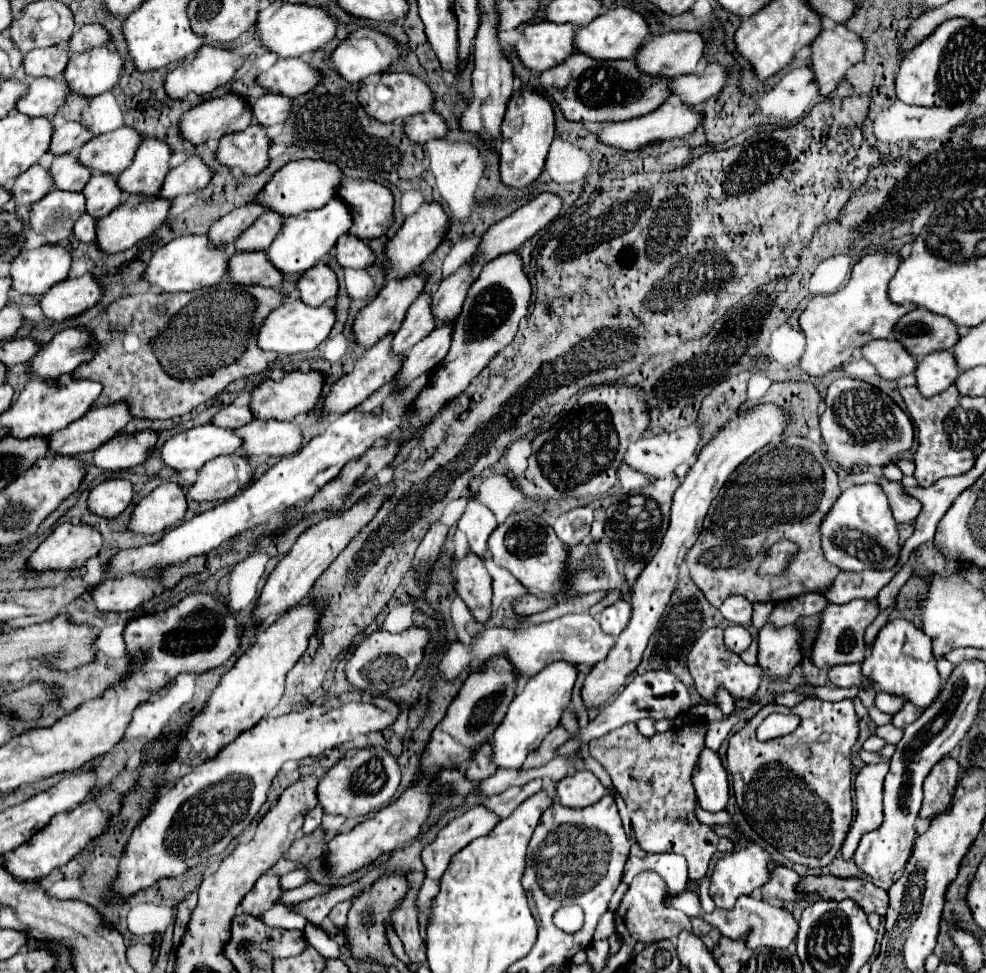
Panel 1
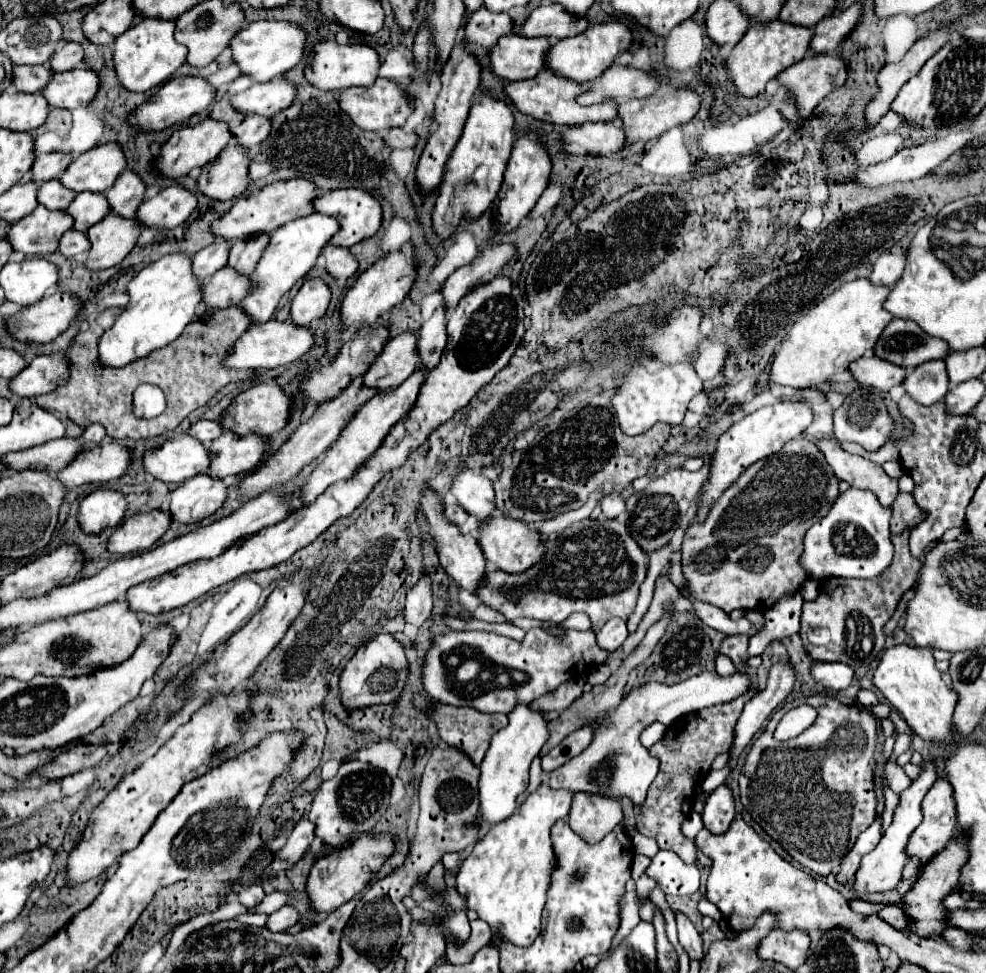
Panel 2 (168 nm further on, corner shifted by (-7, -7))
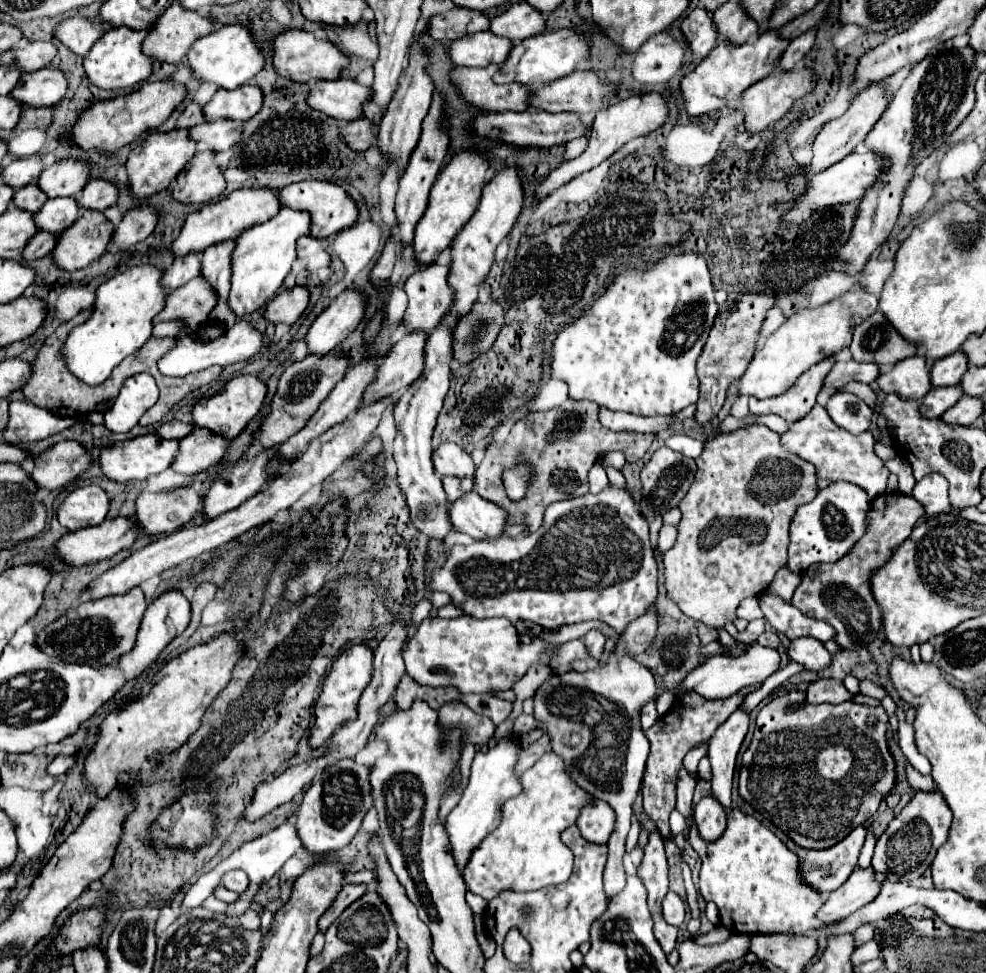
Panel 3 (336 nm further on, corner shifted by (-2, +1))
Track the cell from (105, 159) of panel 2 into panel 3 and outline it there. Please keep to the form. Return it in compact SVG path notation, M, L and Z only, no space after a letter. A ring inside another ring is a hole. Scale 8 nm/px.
M66 157L42 171L38 187L42 187L48 197L78 197L88 181L90 161Z

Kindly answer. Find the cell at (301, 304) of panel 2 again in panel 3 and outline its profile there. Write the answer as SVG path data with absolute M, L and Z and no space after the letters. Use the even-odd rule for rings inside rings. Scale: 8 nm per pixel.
M296 285L284 293L278 293L266 307L266 319L270 323L286 323L294 325L310 303L310 289L304 285Z

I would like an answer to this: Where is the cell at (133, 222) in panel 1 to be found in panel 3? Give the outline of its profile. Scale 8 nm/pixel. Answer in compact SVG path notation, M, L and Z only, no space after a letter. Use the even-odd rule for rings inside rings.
M82 211L74 227L60 233L54 263L66 271L78 271L106 253L112 235L114 225L102 213Z

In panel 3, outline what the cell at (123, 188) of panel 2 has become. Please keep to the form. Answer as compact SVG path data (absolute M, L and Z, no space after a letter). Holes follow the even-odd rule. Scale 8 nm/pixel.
M90 179L82 189L82 193L78 195L78 203L86 209L104 211L118 201L118 193L120 189L116 183L106 179Z

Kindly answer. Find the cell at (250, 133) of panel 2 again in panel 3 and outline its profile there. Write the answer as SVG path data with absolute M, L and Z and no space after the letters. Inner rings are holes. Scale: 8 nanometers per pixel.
M216 119L214 123L200 123L190 129L190 137L210 151L226 151L234 143L238 143L238 135L242 135L242 123L234 123L232 119Z

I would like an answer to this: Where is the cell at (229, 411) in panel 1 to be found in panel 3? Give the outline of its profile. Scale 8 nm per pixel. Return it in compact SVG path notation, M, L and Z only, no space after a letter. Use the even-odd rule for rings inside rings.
M172 419L172 421L166 421L162 423L162 427L158 427L158 435L162 435L164 439L182 439L186 435L190 435L194 431L194 423L184 423L184 421L178 421L178 419Z

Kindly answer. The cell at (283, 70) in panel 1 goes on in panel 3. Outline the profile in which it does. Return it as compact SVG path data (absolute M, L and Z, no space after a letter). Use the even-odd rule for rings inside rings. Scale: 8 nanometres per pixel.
M246 83L236 87L234 91L222 91L212 97L212 101L204 107L206 121L214 119L234 119L234 121L248 121L262 109L264 93L258 85Z

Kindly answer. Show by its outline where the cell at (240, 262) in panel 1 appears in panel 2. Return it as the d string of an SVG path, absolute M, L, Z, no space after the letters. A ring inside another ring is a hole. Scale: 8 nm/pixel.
M223 267L217 271L211 279L201 283L201 295L207 309L227 309L231 305L237 305L239 299L243 299L247 291L247 279L241 275L235 275L231 267Z

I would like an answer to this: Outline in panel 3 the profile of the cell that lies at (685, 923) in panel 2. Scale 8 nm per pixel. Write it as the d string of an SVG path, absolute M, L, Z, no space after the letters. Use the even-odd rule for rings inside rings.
M668 893L662 901L662 913L664 913L664 919L666 923L674 925L674 927L680 927L684 923L684 915L686 915L686 905L684 901L676 895L676 893Z

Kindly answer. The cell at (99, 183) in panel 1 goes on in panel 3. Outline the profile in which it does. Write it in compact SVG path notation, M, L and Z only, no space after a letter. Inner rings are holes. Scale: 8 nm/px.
M54 197L44 203L40 213L36 215L36 225L42 231L62 233L80 217L82 207L76 197Z

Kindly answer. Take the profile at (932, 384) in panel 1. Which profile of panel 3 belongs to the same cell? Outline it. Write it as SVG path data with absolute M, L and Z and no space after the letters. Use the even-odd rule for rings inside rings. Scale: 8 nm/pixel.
M922 353L902 359L890 371L878 377L878 385L884 393L894 393L902 399L924 399L930 387L930 367Z

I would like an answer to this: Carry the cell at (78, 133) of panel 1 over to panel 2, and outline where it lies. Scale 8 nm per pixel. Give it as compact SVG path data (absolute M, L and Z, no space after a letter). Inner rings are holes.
M45 153L35 157L33 165L31 165L31 181L35 185L41 185L45 181L57 179L67 165L71 163L71 155L67 153Z

